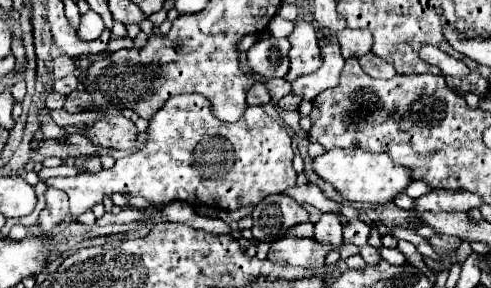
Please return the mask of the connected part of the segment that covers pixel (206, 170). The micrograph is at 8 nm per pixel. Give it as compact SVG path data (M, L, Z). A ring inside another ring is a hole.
M177 95L171 97L151 119L147 129L147 143L141 151L117 159L111 169L99 173L81 173L75 177L49 177L45 179L47 187L55 187L67 193L71 215L91 211L91 207L103 197L113 193L141 195L153 205L163 205L171 201L185 201L193 207L205 205L215 209L241 209L247 205L257 205L261 199L273 193L283 193L293 187L297 173L293 169L293 149L289 133L273 121L263 107L249 107L237 123L223 123L213 115L211 103L203 95Z

